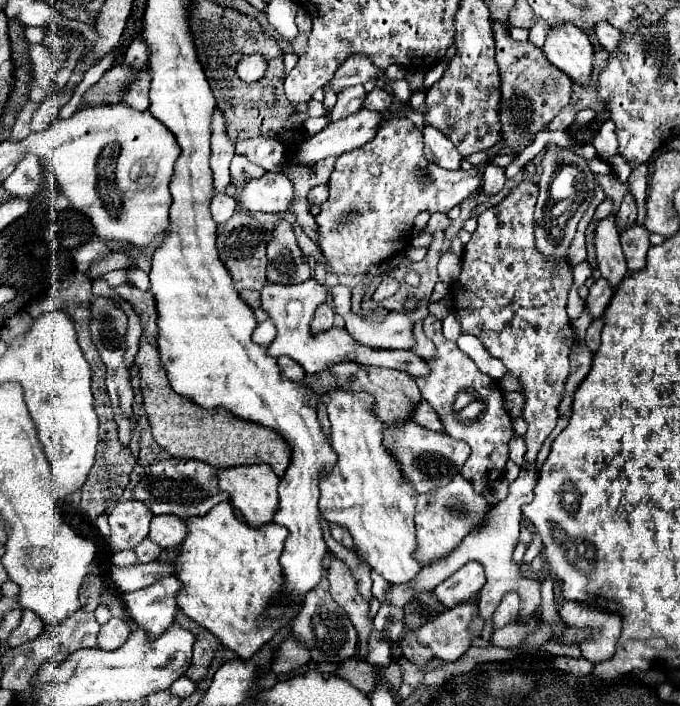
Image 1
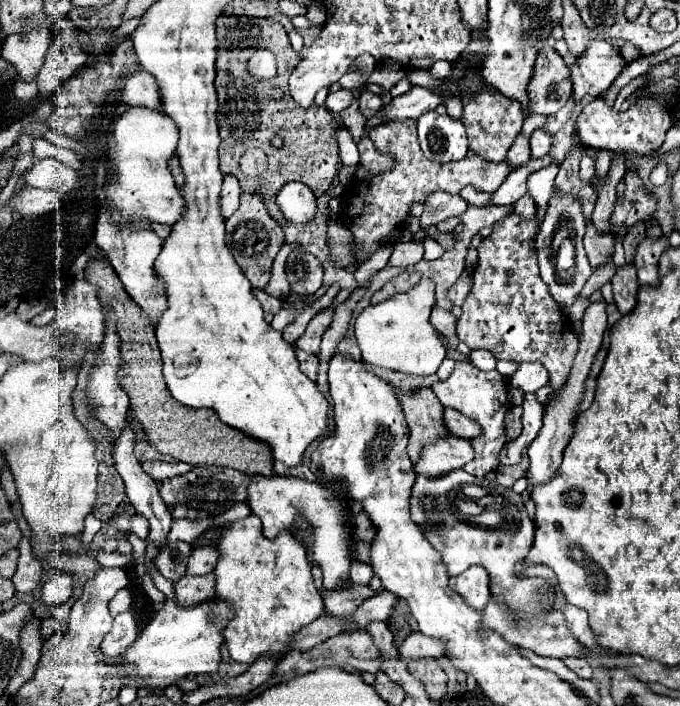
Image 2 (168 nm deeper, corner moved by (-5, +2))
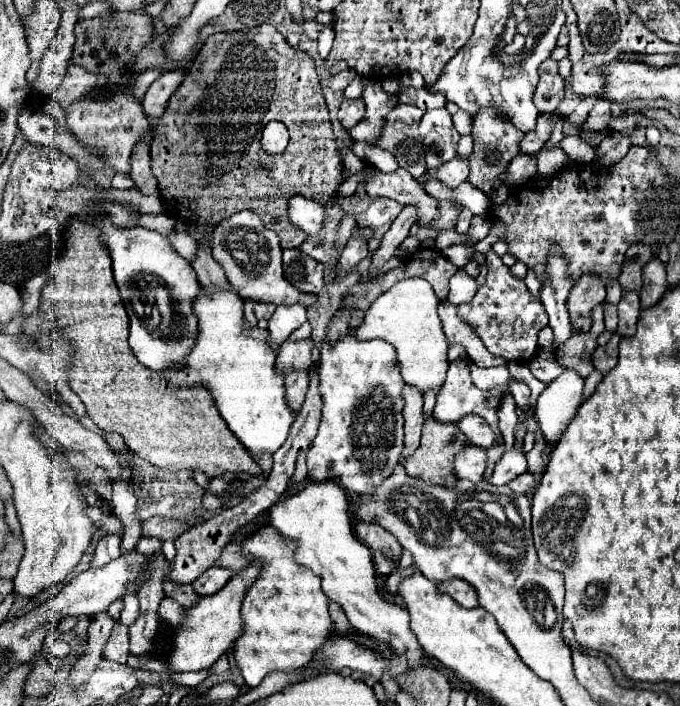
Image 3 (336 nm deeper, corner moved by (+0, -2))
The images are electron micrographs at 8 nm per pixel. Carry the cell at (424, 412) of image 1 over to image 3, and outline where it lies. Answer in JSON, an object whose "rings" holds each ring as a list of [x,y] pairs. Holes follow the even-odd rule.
{"rings":[[[465,415],[461,421],[457,421],[457,427],[471,441],[471,445],[487,449],[489,445],[497,443],[497,437],[493,437],[489,425],[485,425],[485,421],[481,421],[477,415]]]}

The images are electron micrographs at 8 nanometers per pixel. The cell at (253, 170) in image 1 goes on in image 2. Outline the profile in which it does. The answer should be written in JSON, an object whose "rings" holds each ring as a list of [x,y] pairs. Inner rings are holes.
{"rings":[[[242,193],[238,211],[226,221],[226,247],[232,251],[236,263],[240,265],[244,275],[250,279],[252,287],[256,289],[266,287],[270,279],[272,261],[278,255],[282,245],[284,245],[282,227],[268,215],[262,199],[252,193]]]}

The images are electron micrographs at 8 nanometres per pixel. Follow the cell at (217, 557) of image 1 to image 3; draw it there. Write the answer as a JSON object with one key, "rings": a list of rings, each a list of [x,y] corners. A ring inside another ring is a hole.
{"rings":[[[267,525],[245,537],[241,551],[249,555],[251,561],[257,561],[261,569],[243,599],[243,633],[233,643],[233,657],[245,683],[257,687],[271,671],[299,669],[311,661],[313,649],[329,637],[329,599],[321,591],[319,575],[293,561],[293,545],[285,545],[273,527]]]}

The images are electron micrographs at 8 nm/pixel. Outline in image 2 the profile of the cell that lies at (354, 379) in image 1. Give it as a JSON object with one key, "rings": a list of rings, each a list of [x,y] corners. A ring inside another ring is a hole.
{"rings":[[[418,389],[416,393],[396,393],[402,401],[402,409],[410,427],[408,457],[412,463],[416,463],[426,445],[450,435],[450,431],[442,423],[444,407],[432,389]]]}

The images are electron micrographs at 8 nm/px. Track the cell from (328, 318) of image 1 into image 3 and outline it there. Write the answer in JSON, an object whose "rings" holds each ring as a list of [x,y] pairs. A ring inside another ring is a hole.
{"rings":[[[313,339],[305,341],[285,341],[281,345],[281,351],[277,355],[277,365],[281,369],[309,369],[313,365],[311,361],[311,351],[313,351]]]}

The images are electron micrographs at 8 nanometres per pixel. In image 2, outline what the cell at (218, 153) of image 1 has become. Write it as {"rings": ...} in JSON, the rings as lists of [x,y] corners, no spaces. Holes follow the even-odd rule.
{"rings":[[[234,175],[224,177],[224,185],[220,191],[220,209],[222,209],[222,217],[228,219],[240,205],[240,185],[238,179]]]}

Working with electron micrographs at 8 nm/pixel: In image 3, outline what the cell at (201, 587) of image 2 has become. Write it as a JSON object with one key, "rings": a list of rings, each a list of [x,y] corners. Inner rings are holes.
{"rings":[[[209,567],[203,575],[199,575],[191,585],[195,589],[197,595],[213,595],[219,589],[223,589],[223,585],[233,577],[233,571],[229,569],[221,569],[221,567]]]}

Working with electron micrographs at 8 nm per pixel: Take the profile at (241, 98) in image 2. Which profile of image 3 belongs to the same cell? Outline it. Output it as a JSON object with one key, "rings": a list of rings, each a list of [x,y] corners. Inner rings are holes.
{"rings":[[[263,23],[263,25],[259,25],[255,29],[249,29],[249,31],[215,33],[211,37],[207,37],[207,41],[203,43],[203,47],[199,51],[197,61],[193,63],[193,69],[189,69],[187,77],[183,79],[183,83],[179,85],[179,89],[173,93],[173,97],[171,97],[167,109],[165,109],[165,115],[159,119],[159,123],[155,127],[155,139],[151,141],[151,169],[153,169],[153,175],[159,181],[159,193],[161,193],[163,203],[165,203],[165,213],[173,215],[177,221],[181,219],[181,223],[197,223],[197,221],[205,219],[205,221],[217,225],[219,221],[235,215],[237,211],[251,209],[251,211],[255,211],[261,217],[261,221],[263,221],[263,225],[267,229],[273,229],[275,233],[279,233],[283,249],[287,249],[287,247],[299,247],[305,241],[305,237],[307,237],[305,233],[301,233],[301,229],[293,227],[291,221],[287,219],[287,199],[293,193],[301,193],[301,195],[305,195],[305,197],[309,197],[309,199],[313,199],[317,203],[327,203],[331,199],[331,195],[337,191],[339,183],[343,183],[343,179],[345,179],[343,177],[343,169],[341,169],[339,163],[341,163],[341,157],[339,157],[339,151],[337,151],[337,145],[335,145],[335,137],[333,137],[333,129],[331,129],[331,121],[329,121],[329,111],[327,111],[327,105],[325,105],[325,99],[323,99],[323,93],[321,93],[321,83],[319,83],[319,75],[315,71],[315,63],[313,63],[313,59],[307,53],[291,47],[285,41],[285,37],[271,23]],[[271,119],[285,123],[287,129],[289,129],[290,140],[285,153],[283,155],[275,155],[275,161],[271,161],[271,167],[263,167],[257,173],[239,173],[239,171],[243,171],[243,167],[247,163],[259,161],[259,159],[265,157],[265,155],[259,155],[261,153],[259,141],[261,141],[263,127]]]}

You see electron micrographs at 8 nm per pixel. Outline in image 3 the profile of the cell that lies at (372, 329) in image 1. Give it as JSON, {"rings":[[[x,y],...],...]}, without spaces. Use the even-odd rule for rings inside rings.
{"rings":[[[403,279],[385,291],[371,303],[363,323],[353,331],[357,341],[383,339],[397,351],[397,361],[405,383],[419,387],[421,391],[437,389],[445,383],[447,361],[447,339],[441,329],[437,315],[439,299],[425,279]]]}

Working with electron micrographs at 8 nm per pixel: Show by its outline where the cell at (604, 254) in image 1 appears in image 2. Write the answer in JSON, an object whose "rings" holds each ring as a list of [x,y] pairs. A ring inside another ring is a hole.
{"rings":[[[624,265],[622,269],[618,269],[616,275],[612,277],[612,287],[614,287],[614,303],[618,311],[622,315],[632,313],[632,309],[636,307],[636,293],[640,289],[634,265]]]}

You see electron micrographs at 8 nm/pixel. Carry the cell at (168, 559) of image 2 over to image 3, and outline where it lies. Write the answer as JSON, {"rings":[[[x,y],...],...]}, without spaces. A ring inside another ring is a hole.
{"rings":[[[165,579],[165,581],[163,581],[163,591],[165,591],[167,597],[175,599],[175,601],[181,603],[183,607],[185,607],[185,605],[193,605],[193,601],[197,599],[197,595],[193,593],[193,587],[191,587],[191,585],[179,585],[179,583],[171,581],[171,579]]]}

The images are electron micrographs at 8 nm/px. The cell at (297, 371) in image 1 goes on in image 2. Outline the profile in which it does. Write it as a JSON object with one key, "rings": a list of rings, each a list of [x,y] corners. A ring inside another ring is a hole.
{"rings":[[[296,349],[296,355],[298,355],[298,361],[300,361],[302,373],[306,377],[310,377],[310,381],[316,381],[316,377],[318,377],[318,357],[312,355],[312,353],[300,351],[300,349]]]}

